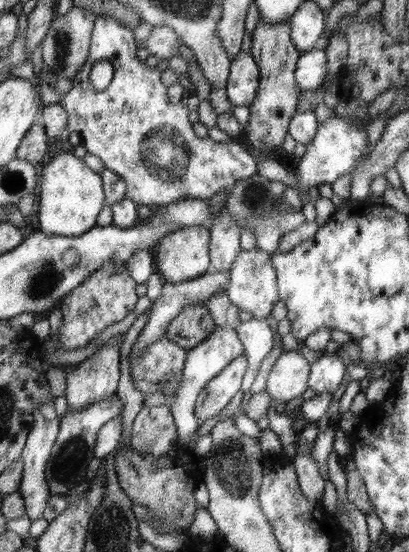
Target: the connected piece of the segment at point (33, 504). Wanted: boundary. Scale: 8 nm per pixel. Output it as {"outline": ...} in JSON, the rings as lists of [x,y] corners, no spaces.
{"outline":[[[50,397],[47,401],[42,401],[38,411],[36,411],[35,424],[30,432],[30,437],[27,440],[27,445],[22,451],[22,467],[23,477],[20,482],[19,489],[17,490],[24,501],[26,514],[31,521],[43,518],[43,511],[47,507],[47,499],[51,497],[51,491],[49,489],[47,481],[45,481],[45,467],[50,458],[53,444],[56,443],[56,437],[60,430],[60,420],[55,414],[55,408],[53,401],[55,398]]]}

